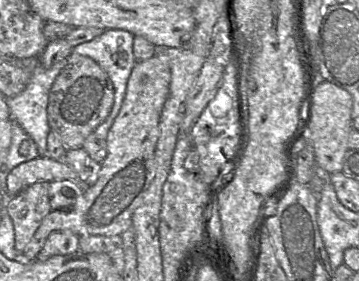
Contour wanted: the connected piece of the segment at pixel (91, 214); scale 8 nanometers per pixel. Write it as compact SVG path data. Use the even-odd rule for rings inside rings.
M153 56L139 61L132 69L128 79L125 98L120 112L115 118L106 138L107 156L101 164L97 182L88 188L71 209L51 211L41 222L30 242L23 251L23 259L27 262L36 260L47 238L52 232L70 230L81 236L115 236L125 232L132 226L132 215L142 205L143 198L155 176L155 147L159 138L159 121L164 103L169 94L171 80L170 67L165 58Z

